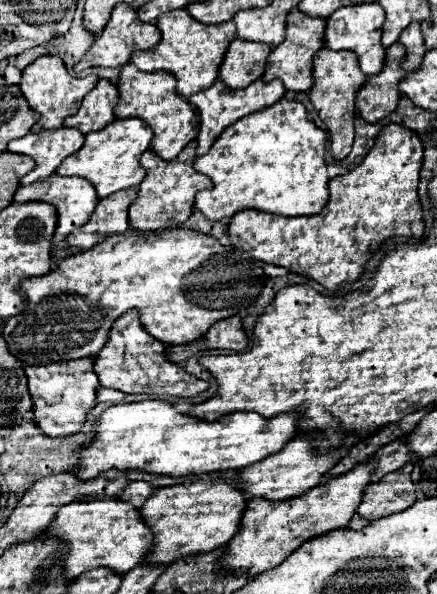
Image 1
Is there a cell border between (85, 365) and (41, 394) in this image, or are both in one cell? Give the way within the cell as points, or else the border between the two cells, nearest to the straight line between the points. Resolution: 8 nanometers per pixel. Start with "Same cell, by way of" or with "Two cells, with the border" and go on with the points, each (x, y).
Same cell, by way of (77, 371), (75, 381)

